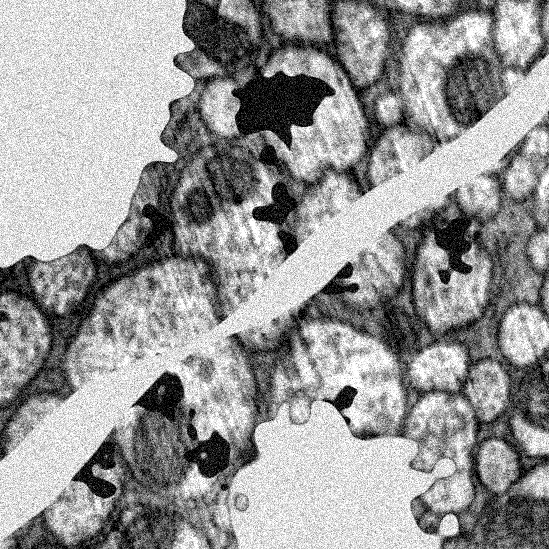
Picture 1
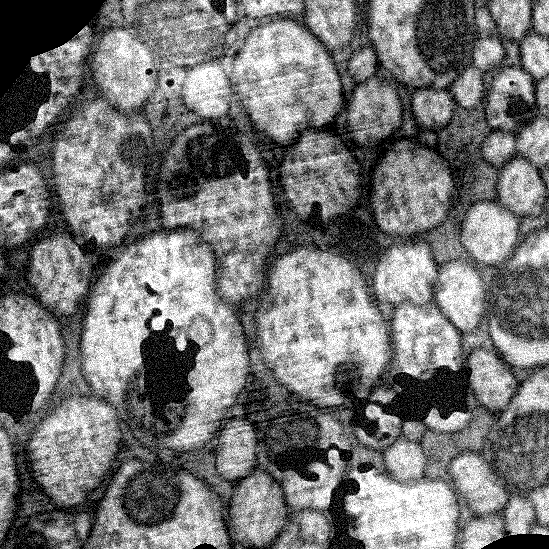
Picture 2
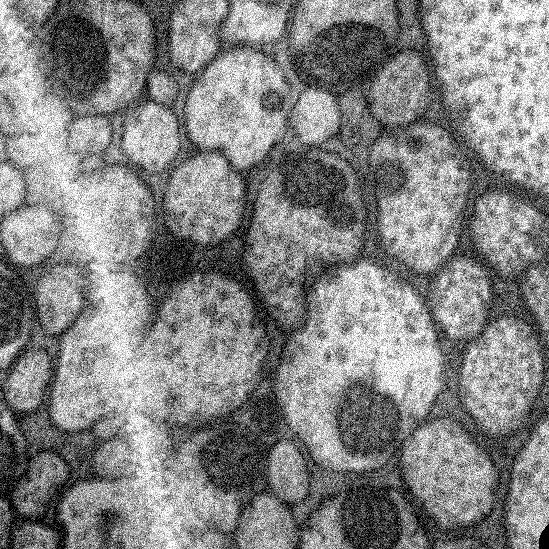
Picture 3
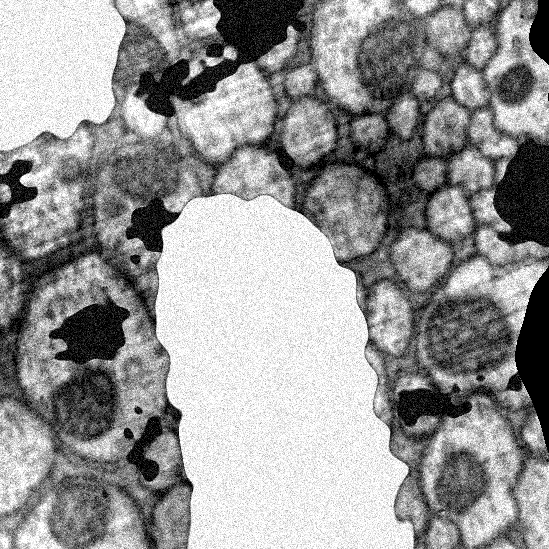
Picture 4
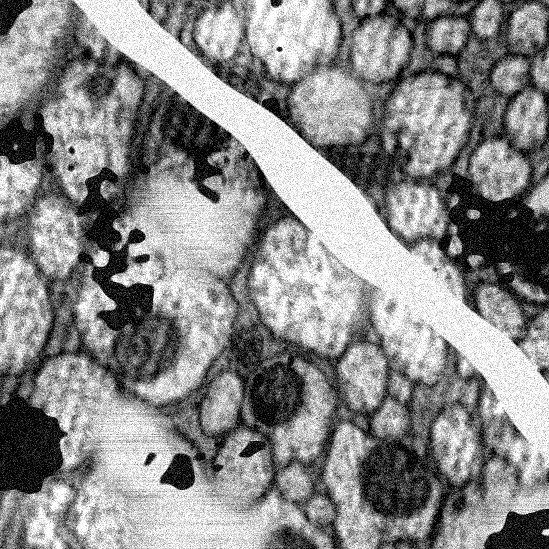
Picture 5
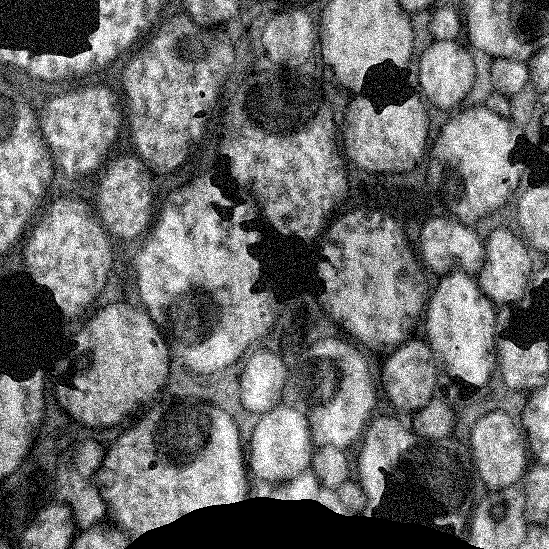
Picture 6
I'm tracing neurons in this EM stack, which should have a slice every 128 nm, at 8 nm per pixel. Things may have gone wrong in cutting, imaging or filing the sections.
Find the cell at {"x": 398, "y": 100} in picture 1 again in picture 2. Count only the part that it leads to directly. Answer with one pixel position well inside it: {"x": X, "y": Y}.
{"x": 364, "y": 65}

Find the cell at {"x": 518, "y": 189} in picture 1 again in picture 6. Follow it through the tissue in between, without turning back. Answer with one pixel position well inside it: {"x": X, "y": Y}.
{"x": 544, "y": 67}

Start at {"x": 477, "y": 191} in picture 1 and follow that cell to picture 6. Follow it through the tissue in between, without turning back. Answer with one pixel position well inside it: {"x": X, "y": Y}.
{"x": 509, "y": 75}

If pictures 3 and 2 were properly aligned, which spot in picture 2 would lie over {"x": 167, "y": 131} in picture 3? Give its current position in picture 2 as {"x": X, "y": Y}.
{"x": 354, "y": 103}

